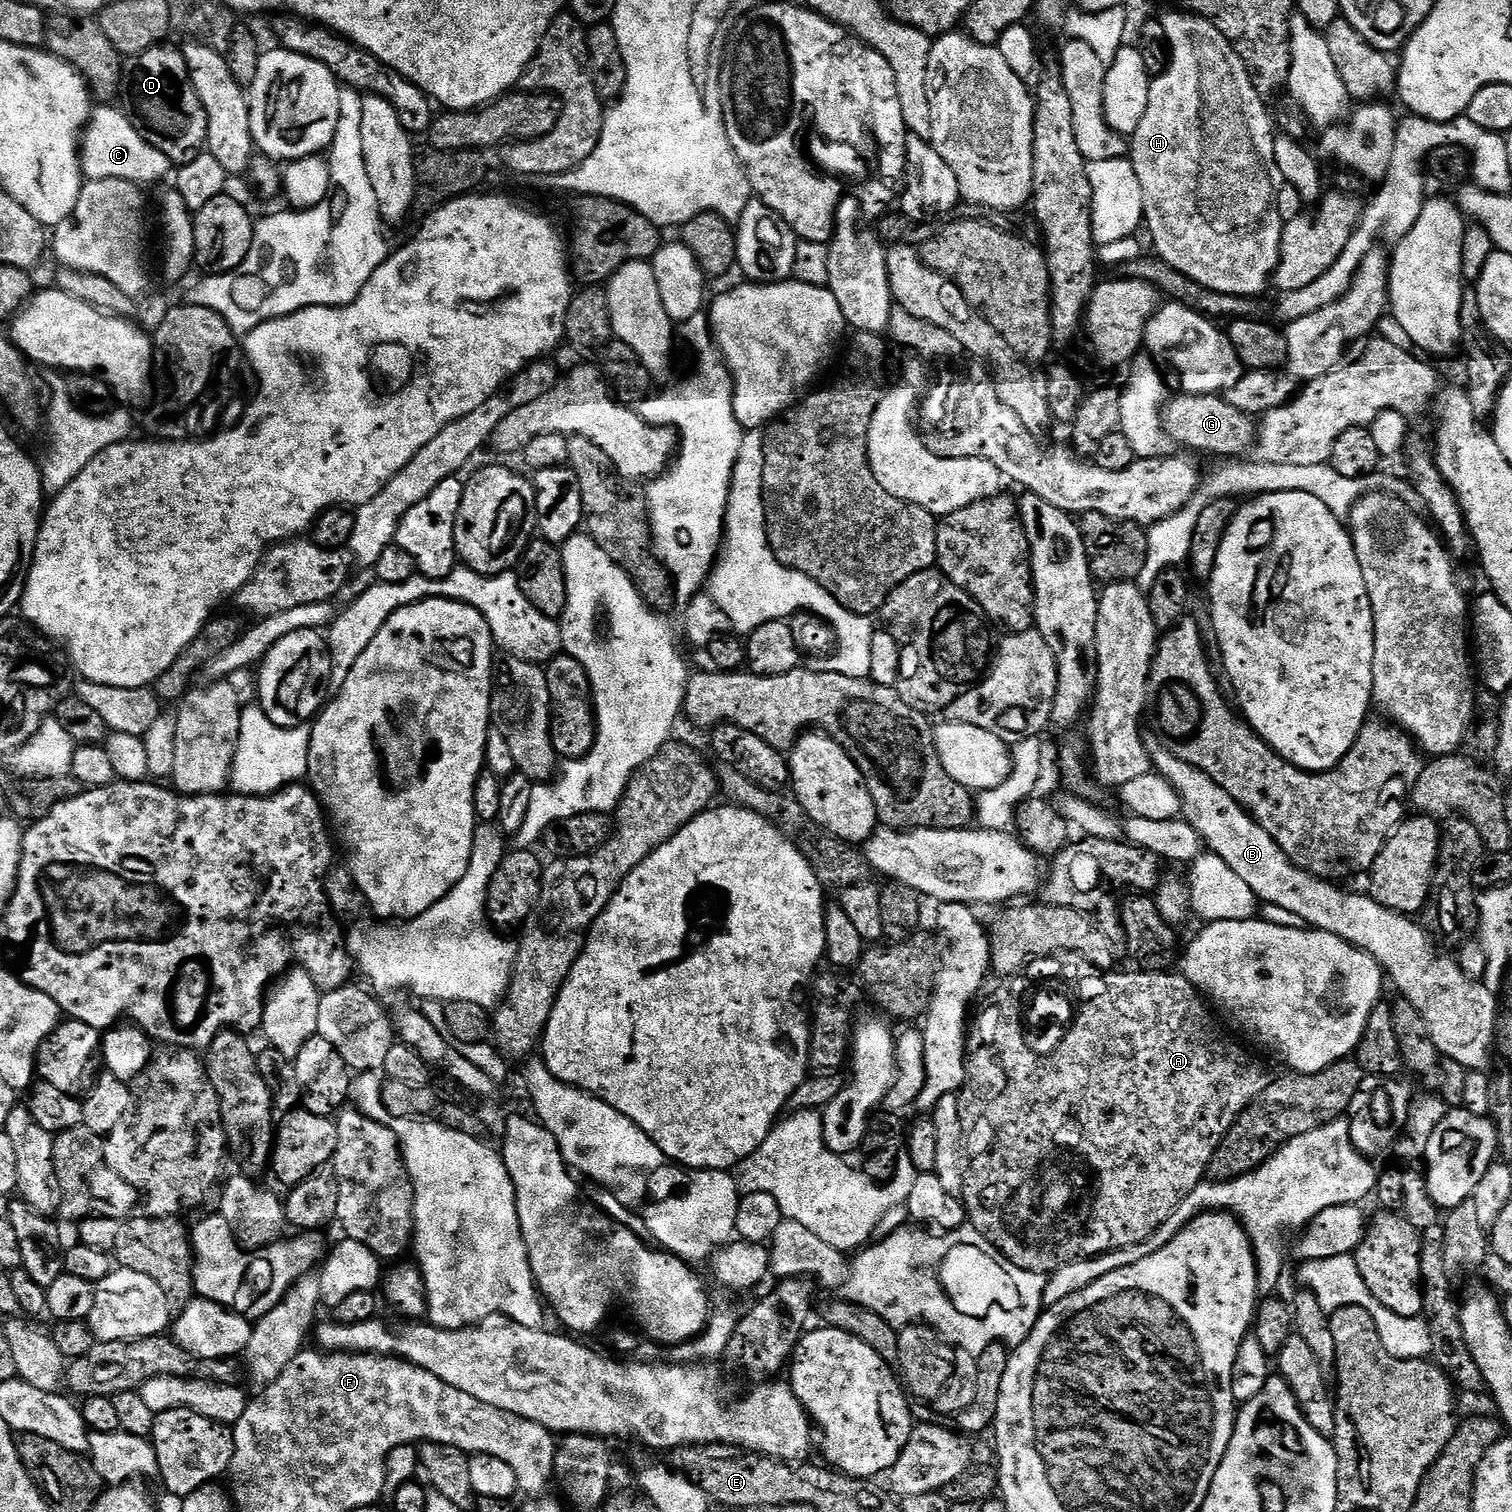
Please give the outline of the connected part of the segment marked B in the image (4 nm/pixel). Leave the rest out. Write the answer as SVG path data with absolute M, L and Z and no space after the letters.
M1145 739L1144 745L1148 757L1152 759L1156 775L1165 776L1170 786L1174 786L1180 799L1183 819L1199 834L1203 847L1211 855L1222 858L1222 862L1226 862L1226 866L1230 866L1230 870L1234 870L1234 874L1238 874L1238 878L1242 878L1242 882L1246 882L1246 886L1254 890L1257 901L1290 910L1291 913L1298 914L1307 927L1318 932L1334 934L1363 952L1371 954L1384 969L1391 987L1393 984L1400 991L1399 995L1408 1000L1410 1006L1418 1010L1418 1014L1422 1014L1422 1022L1426 1022L1426 1030L1430 1030L1430 1038L1443 1059L1458 1062L1469 1070L1487 1069L1492 1052L1494 1056L1496 1043L1498 996L1493 989L1481 981L1470 979L1453 957L1451 960L1448 956L1440 956L1439 950L1432 945L1431 938L1412 921L1415 919L1382 906L1377 900L1372 899L1371 895L1359 896L1356 892L1343 892L1339 883L1312 876L1294 862L1290 862L1290 858L1280 849L1278 842L1274 842L1274 838L1270 838L1270 834L1266 834L1266 830L1262 830L1262 826L1254 822L1252 815L1242 806L1238 806L1238 802L1234 802L1234 798L1230 798L1230 794L1226 794L1226 790L1222 790L1222 786L1218 786L1214 778L1210 778L1210 774L1198 770L1198 766L1190 766L1190 762L1182 762L1178 754L1170 754L1170 750L1165 748L1159 739Z

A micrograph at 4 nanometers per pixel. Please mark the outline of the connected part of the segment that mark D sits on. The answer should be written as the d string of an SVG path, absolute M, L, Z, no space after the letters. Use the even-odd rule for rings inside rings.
M168 42L155 44L150 50L137 56L129 56L123 61L120 69L119 99L124 100L122 111L130 118L134 130L138 130L138 134L142 134L142 138L150 142L154 150L162 150L170 163L179 166L194 162L194 158L198 158L198 154L205 151L208 143L208 123L206 110L188 77L184 53L179 47L171 48L170 45Z

